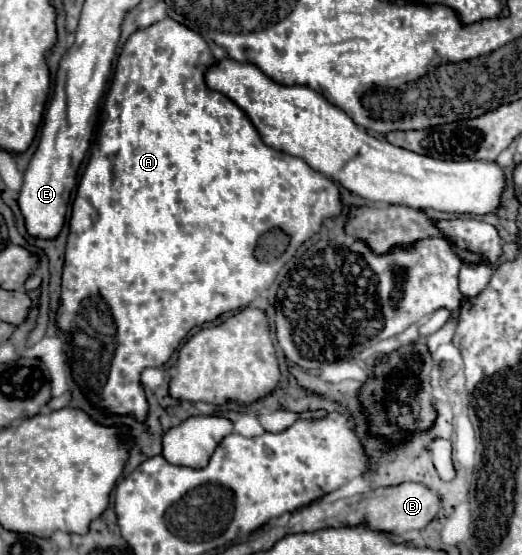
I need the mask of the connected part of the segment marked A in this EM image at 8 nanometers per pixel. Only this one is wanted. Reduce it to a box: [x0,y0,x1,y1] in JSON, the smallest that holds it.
[57,17,341,423]

